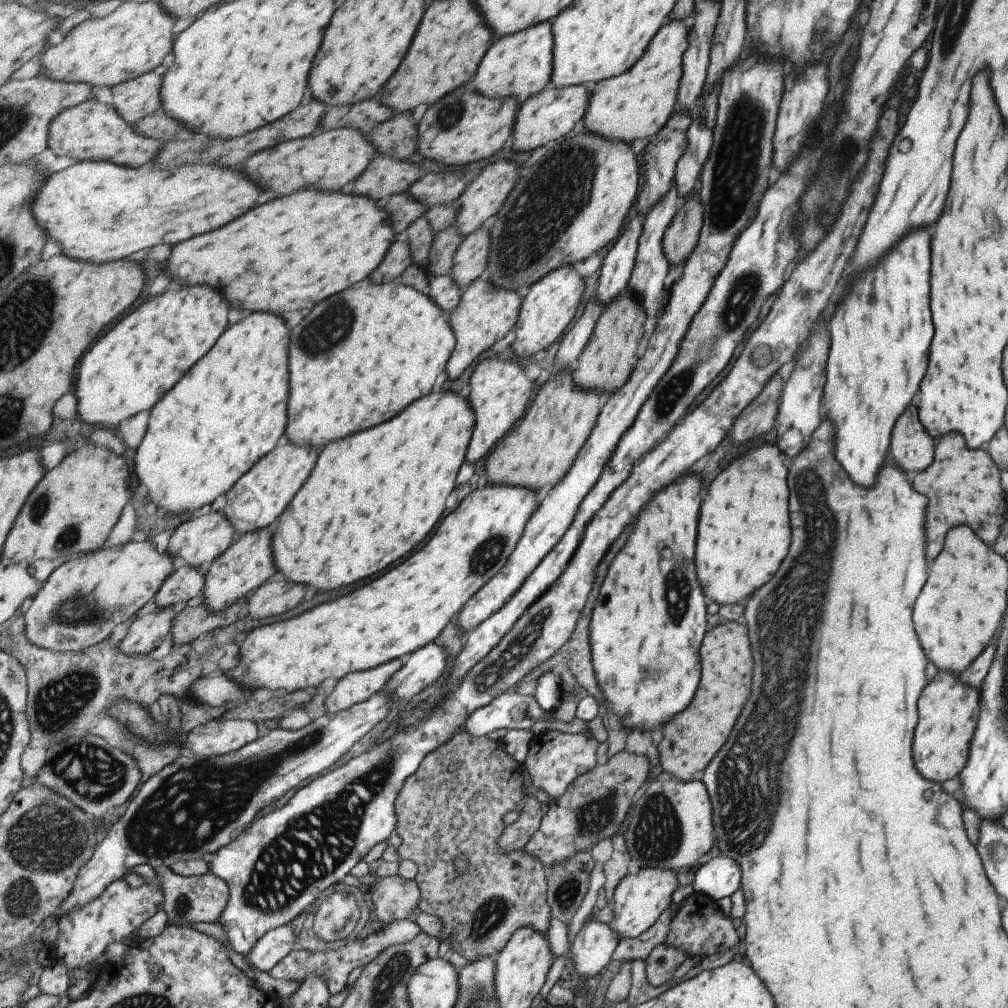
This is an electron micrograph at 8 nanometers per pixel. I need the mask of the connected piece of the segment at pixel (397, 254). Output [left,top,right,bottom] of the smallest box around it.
[370,241,412,285]

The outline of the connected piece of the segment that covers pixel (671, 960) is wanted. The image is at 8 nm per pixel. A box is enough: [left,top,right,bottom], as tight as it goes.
[644,942,686,986]

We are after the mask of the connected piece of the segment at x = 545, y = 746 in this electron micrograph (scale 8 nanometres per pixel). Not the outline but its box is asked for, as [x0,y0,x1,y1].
[523,730,597,801]

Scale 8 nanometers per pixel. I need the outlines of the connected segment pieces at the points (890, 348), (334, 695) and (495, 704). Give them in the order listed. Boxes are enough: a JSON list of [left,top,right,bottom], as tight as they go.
[[823,228,933,486],[326,658,405,712],[461,691,554,737]]

